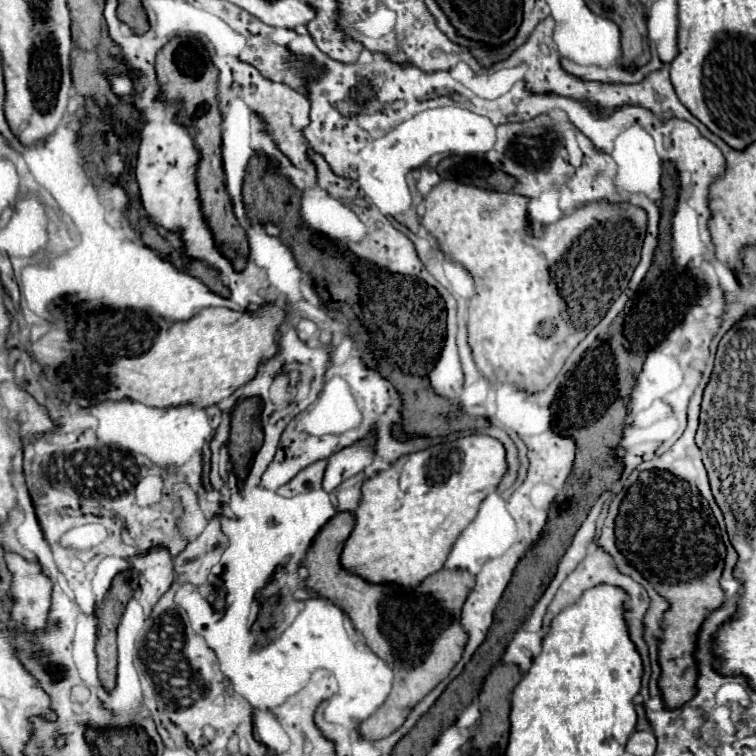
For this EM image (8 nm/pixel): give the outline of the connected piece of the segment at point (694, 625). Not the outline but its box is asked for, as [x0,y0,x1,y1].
[614,470,724,710]

